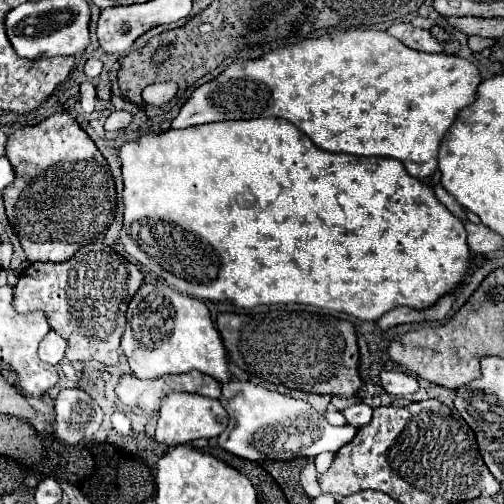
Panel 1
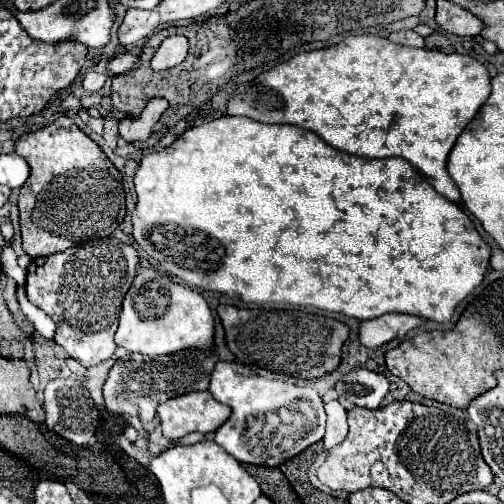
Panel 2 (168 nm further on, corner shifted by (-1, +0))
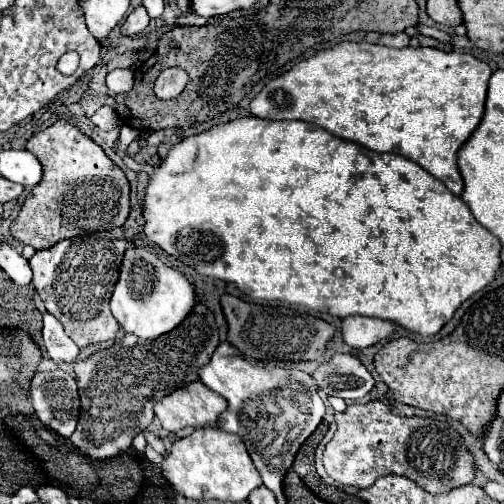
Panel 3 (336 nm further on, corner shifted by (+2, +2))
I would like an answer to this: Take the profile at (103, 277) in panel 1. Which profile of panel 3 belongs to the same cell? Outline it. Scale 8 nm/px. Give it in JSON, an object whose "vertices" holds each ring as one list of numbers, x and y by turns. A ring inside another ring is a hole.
{"vertices":[[102,232,62,240,48,250,38,250,30,258,30,268,34,272,32,284,44,300,46,310,64,326,64,332,80,348,114,340,120,330,110,312,108,300,118,282,124,252,124,238,114,238,110,232]]}

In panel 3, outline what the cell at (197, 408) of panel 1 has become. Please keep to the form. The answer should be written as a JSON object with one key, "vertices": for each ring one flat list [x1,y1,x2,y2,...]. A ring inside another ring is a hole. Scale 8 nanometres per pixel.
{"vertices":[[200,380,172,392,154,406,154,414,162,428,176,432,180,428,216,426,218,416,226,410,226,400,206,388]]}

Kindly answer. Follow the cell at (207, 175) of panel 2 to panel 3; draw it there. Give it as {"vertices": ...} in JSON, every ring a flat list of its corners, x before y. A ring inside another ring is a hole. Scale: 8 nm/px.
{"vertices":[[254,116,236,118,224,124,216,124,210,130,188,136,170,148,168,156,158,166,146,166,148,186,144,190,144,236,160,246,172,258,194,266,194,270,208,278,218,278,234,284,246,296,254,300,279,300,289,304,306,306,309,310,328,312,338,318,350,314,376,316,404,326,420,336,434,336,454,316,456,308,474,292,490,284,500,268,500,242,484,226,476,222,470,208,460,196,454,196,440,180,430,176,412,160,398,154,374,154,354,142,340,140,330,132,312,126,308,122,274,122]]}

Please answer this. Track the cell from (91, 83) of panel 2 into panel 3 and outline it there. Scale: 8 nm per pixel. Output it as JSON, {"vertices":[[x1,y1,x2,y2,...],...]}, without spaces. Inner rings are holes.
{"vertices":[[130,68,112,70,112,72,108,72,108,76,106,76,106,86,110,88,112,94,130,92,130,90,132,90,132,84,134,84,134,78,132,78,132,70,130,70]]}

